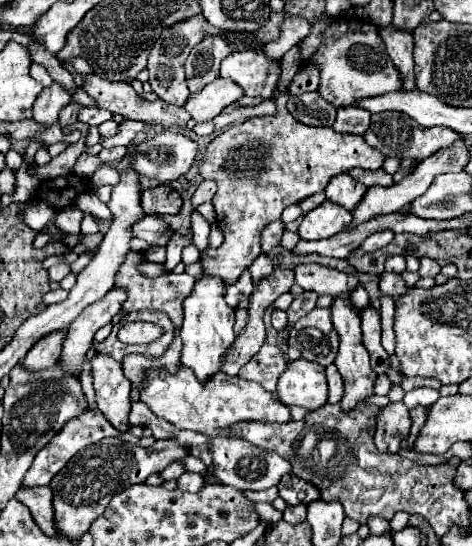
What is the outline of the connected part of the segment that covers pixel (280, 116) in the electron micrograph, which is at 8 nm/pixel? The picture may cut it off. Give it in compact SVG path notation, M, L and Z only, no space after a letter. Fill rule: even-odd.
M291 47L281 59L275 115L249 117L245 123L229 127L217 135L203 153L199 175L217 183L217 193L211 203L217 213L217 227L223 231L225 241L219 249L209 247L199 260L205 275L221 277L225 285L237 281L241 271L261 253L261 229L269 221L279 219L287 205L325 191L329 179L341 171L349 171L353 167L379 169L383 165L385 157L367 145L361 135L343 135L331 127L309 127L287 111L290 97L287 87L299 65L301 59L297 57L297 47Z

